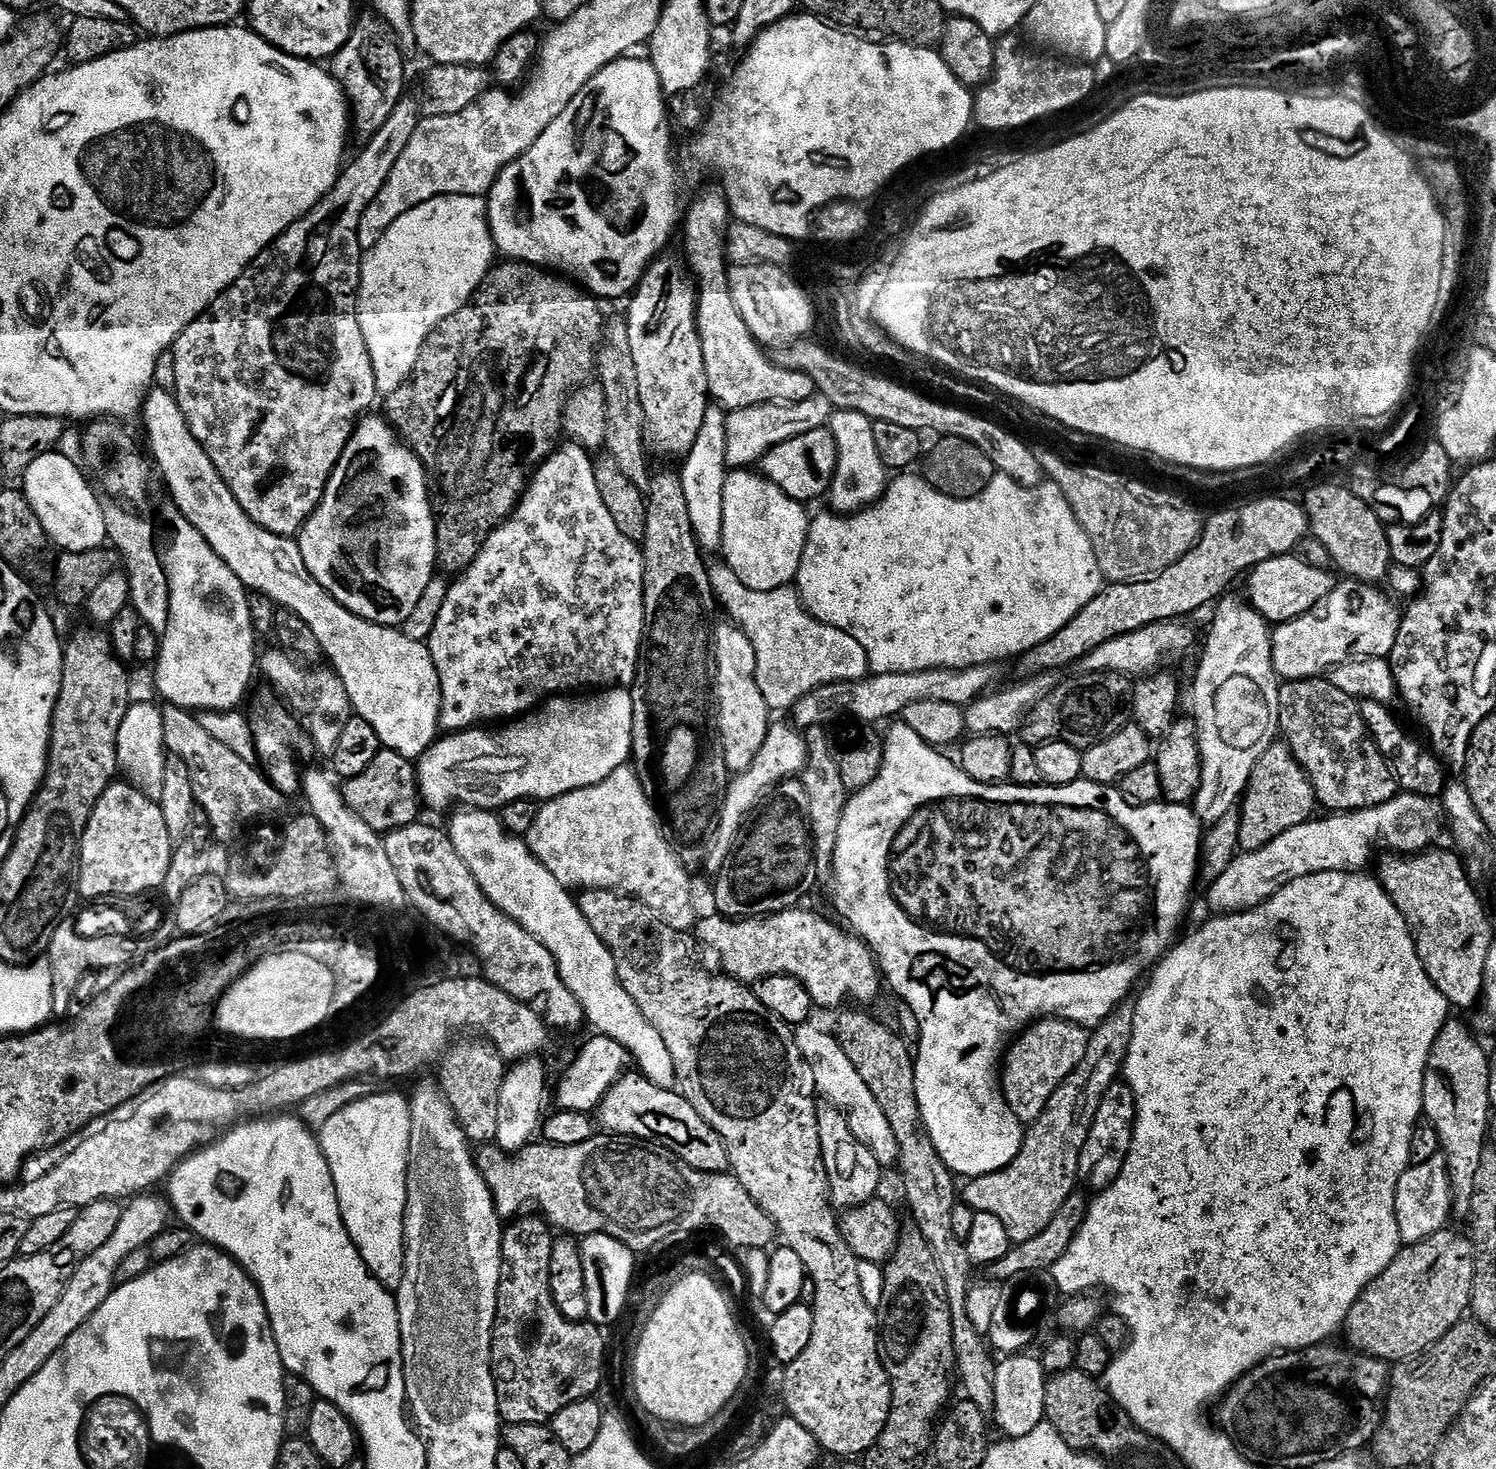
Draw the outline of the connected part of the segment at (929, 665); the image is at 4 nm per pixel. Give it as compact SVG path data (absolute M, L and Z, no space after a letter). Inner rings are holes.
M997 474L990 486L982 490L982 494L969 500L955 500L933 488L923 475L908 475L897 475L889 483L884 498L877 500L871 508L863 508L852 515L831 514L820 516L817 520L815 517L808 526L808 541L800 563L798 591L805 608L815 620L842 630L859 642L866 650L868 666L873 673L902 674L935 668L969 668L979 664L1008 662L1011 656L1023 657L1034 646L1044 644L1051 636L1058 634L1058 630L1070 623L1105 587L1106 581L1100 573L1094 546L1086 530L1082 530L1066 494L1057 484L1041 482L1034 488L1027 488L1014 482L1014 478Z

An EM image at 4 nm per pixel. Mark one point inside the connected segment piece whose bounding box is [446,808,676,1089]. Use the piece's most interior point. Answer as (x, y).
(506, 870)

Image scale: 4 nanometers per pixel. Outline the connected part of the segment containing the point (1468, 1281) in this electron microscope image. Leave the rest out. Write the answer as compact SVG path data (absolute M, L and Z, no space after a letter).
M1451 1227L1443 1228L1440 1232L1430 1234L1417 1244L1404 1244L1399 1254L1366 1286L1366 1290L1354 1302L1350 1314L1344 1319L1342 1336L1345 1336L1347 1347L1374 1356L1377 1360L1399 1362L1412 1360L1433 1348L1450 1329L1465 1319L1466 1313L1472 1306L1472 1287L1476 1277L1476 1250L1467 1235L1452 1232Z

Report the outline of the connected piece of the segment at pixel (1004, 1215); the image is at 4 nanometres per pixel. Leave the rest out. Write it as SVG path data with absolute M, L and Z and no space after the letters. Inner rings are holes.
M1125 1002L1119 1008L1115 1008L1110 1016L1104 1019L1098 1027L1091 1029L1086 1046L1086 1058L1078 1062L1078 1066L1054 1090L1046 1110L1027 1129L1022 1150L1018 1150L1018 1158L1010 1162L1002 1170L994 1174L978 1176L967 1181L963 1185L962 1200L969 1204L975 1212L994 1214L999 1218L1002 1226L1006 1226L1006 1234L1010 1234L1013 1244L1021 1244L1046 1230L1050 1222L1054 1222L1054 1214L1062 1210L1066 1198L1077 1187L1080 1174L1080 1159L1082 1158L1082 1146L1086 1146L1086 1138L1090 1134L1090 1126L1098 1114L1098 1106L1102 1106L1102 1098L1111 1084L1117 1083L1124 1067L1124 1060L1128 1056L1130 1038L1134 1034L1134 1018L1136 1017L1135 1003Z

